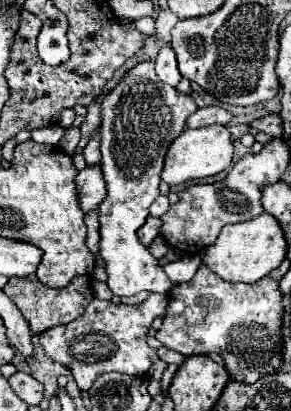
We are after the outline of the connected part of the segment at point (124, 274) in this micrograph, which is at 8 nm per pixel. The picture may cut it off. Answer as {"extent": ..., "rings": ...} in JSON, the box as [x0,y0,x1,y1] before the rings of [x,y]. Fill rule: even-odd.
{"extent":[99,62,197,298],"rings":[[[141,62],[135,68],[127,72],[127,76],[105,96],[103,100],[103,122],[99,128],[101,134],[101,170],[103,178],[107,182],[107,198],[99,206],[99,224],[101,224],[101,242],[99,242],[99,252],[103,260],[107,262],[107,286],[111,292],[119,298],[123,296],[133,296],[147,290],[147,292],[161,293],[168,295],[173,288],[171,280],[167,280],[167,274],[163,268],[157,264],[157,260],[147,252],[147,248],[139,242],[137,230],[145,224],[145,218],[149,214],[151,202],[159,196],[159,174],[163,168],[163,158],[169,148],[169,144],[183,132],[185,120],[197,110],[197,104],[193,102],[191,96],[179,94],[175,88],[167,88],[165,84],[159,84],[153,62]]]}

